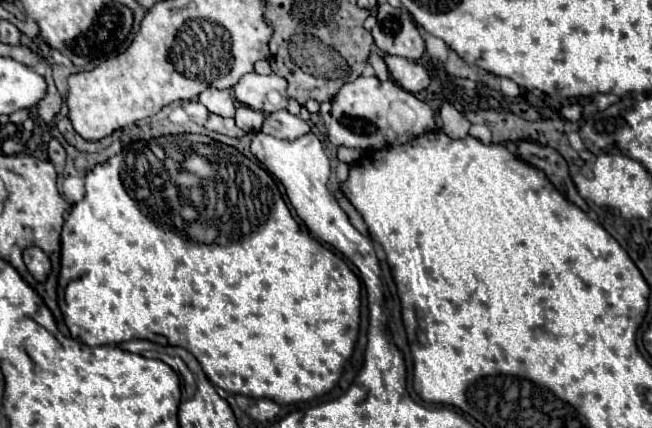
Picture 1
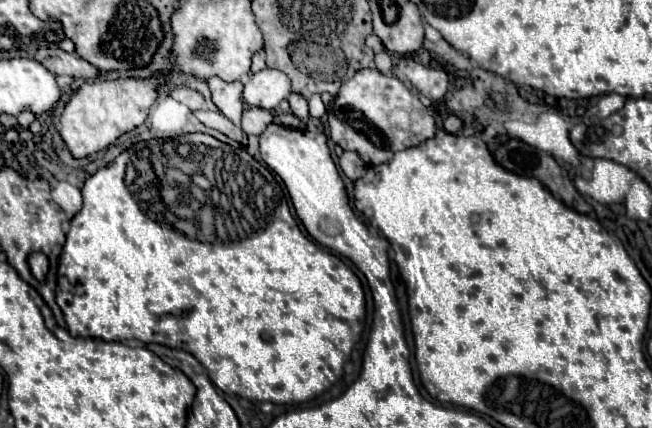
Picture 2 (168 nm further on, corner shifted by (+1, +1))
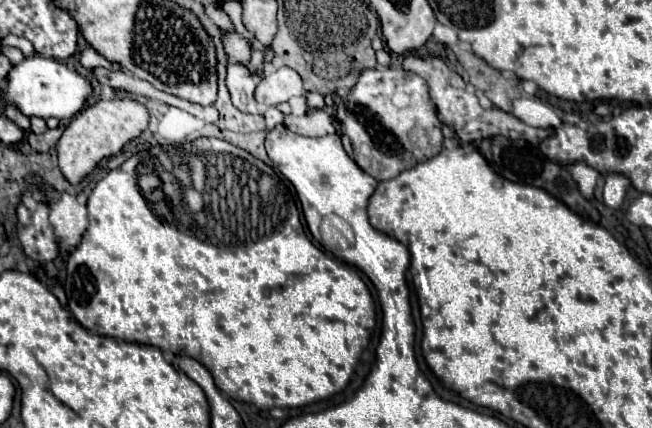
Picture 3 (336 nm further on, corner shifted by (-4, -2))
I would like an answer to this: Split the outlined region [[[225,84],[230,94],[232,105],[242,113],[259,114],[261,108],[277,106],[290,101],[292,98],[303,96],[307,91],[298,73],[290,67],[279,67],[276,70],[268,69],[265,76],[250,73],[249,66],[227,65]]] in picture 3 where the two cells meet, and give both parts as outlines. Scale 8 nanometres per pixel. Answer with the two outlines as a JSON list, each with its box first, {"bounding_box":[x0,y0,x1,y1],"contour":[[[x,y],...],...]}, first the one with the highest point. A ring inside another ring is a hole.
[{"bounding_box":[225,65,263,114],"contour":[[[227,65],[225,84],[232,105],[242,113],[259,114],[261,107],[254,99],[254,93],[263,76],[250,73],[249,66]]]},{"bounding_box":[254,67,306,108],"contour":[[[290,67],[268,69],[256,86],[254,99],[261,108],[277,106],[306,93],[298,73]]]}]

